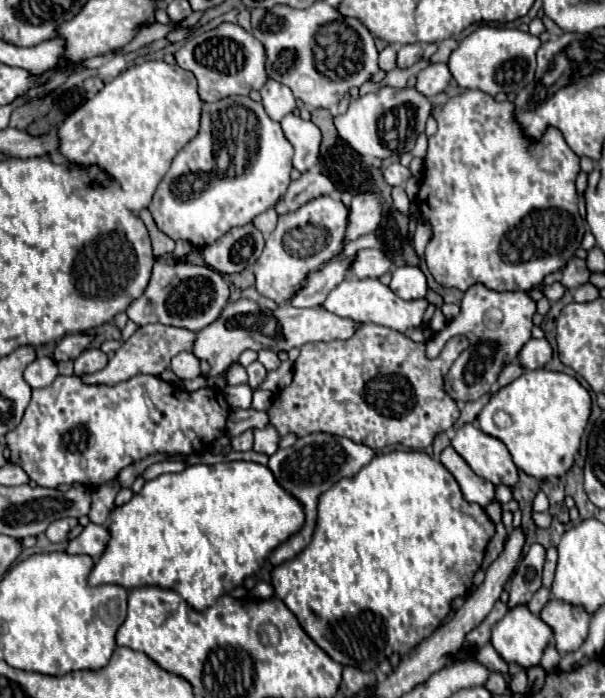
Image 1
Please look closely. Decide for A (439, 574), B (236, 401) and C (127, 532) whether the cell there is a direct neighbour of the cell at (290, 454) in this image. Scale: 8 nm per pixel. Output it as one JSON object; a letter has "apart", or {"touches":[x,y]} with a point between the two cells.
{"A":{"touches":[317,509]},"B":"apart","C":{"touches":[295,500]}}

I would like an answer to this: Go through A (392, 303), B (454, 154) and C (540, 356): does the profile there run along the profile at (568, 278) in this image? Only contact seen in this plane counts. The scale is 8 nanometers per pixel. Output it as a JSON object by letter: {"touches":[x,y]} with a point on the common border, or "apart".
{"A":"apart","B":{"touches":[568,261]},"C":"apart"}

